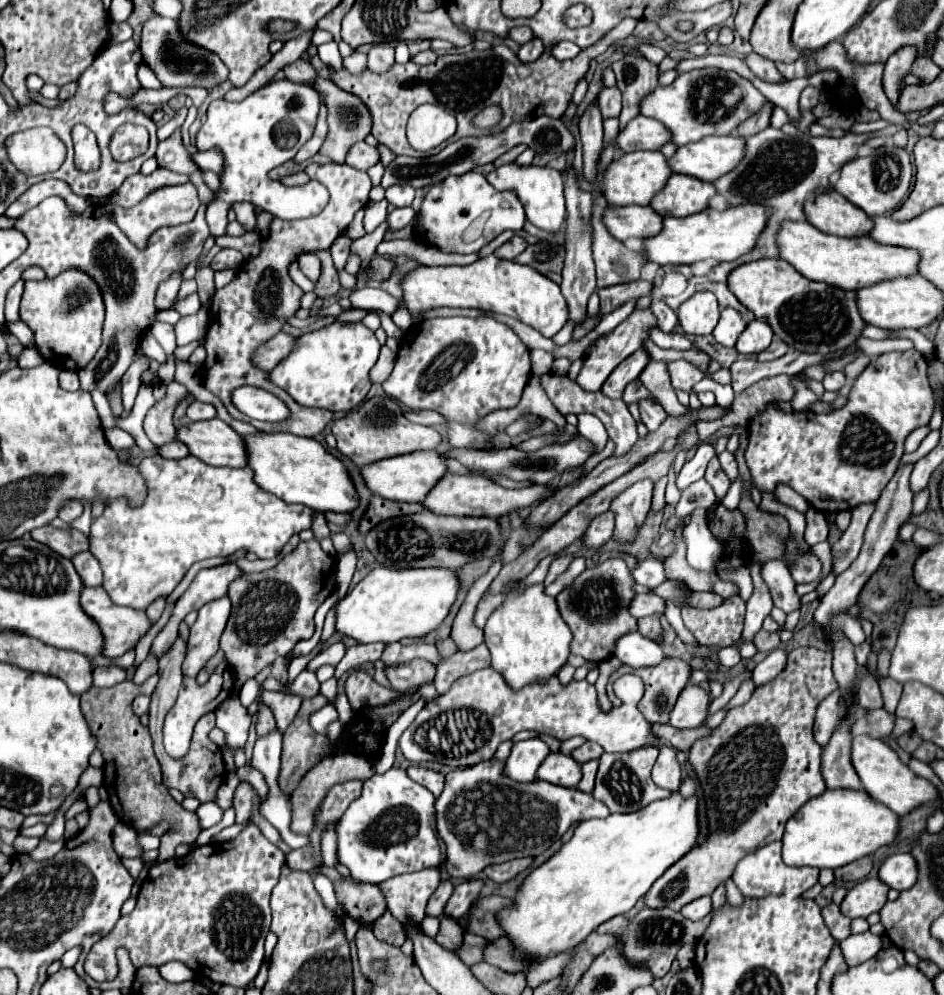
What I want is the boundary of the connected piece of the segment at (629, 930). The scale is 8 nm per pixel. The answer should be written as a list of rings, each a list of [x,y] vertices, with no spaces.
[[[644,907],[632,921],[626,921],[624,915],[618,915],[618,919],[610,919],[610,921],[602,923],[602,927],[598,927],[598,931],[620,935],[620,941],[626,943],[626,955],[630,955],[630,959],[638,959],[638,963],[646,963],[652,969],[654,977],[660,979],[670,971],[676,951],[686,943],[700,941],[702,935],[706,933],[710,921],[712,921],[712,913],[700,921],[688,921],[688,919],[678,919],[676,911]]]

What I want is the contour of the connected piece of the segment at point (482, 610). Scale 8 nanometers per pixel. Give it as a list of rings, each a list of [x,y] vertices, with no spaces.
[[[500,593],[500,595],[488,595],[488,597],[484,597],[484,599],[478,603],[478,609],[476,609],[476,615],[474,615],[476,627],[482,629],[482,627],[486,625],[486,621],[488,621],[488,617],[492,615],[492,611],[494,611],[496,607],[500,607],[502,601],[504,601],[504,595],[502,595],[502,593]]]

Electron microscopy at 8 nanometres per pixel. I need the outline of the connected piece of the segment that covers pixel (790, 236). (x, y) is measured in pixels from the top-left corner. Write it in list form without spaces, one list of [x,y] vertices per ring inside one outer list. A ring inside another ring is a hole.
[[[786,221],[786,225],[782,225],[778,233],[778,245],[782,259],[788,261],[794,269],[798,269],[804,277],[812,281],[824,281],[828,285],[846,291],[860,291],[886,279],[918,275],[918,265],[920,265],[920,253],[916,249],[882,245],[870,237],[860,237],[860,239],[834,237],[818,231],[806,221],[802,223]]]

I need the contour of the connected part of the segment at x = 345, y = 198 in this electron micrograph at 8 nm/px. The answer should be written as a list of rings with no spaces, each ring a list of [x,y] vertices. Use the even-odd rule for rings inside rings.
[[[310,163],[306,167],[306,173],[310,179],[320,181],[326,185],[330,191],[330,201],[326,205],[326,211],[322,211],[316,217],[310,219],[296,219],[296,221],[282,221],[274,219],[270,225],[270,237],[262,241],[262,253],[254,259],[248,259],[242,263],[238,269],[236,279],[222,287],[216,289],[212,307],[210,307],[210,327],[206,333],[206,361],[202,365],[202,375],[200,383],[204,389],[212,391],[220,403],[226,407],[226,411],[232,415],[232,403],[230,403],[230,391],[232,391],[232,381],[250,381],[252,385],[266,387],[272,393],[278,393],[286,407],[290,409],[290,417],[278,423],[262,423],[262,421],[250,421],[256,429],[264,433],[292,433],[292,435],[302,435],[302,437],[316,437],[326,429],[326,425],[332,421],[334,413],[318,407],[304,407],[290,399],[286,391],[278,389],[270,379],[268,373],[260,367],[254,365],[252,355],[254,351],[260,349],[266,341],[270,341],[274,335],[282,331],[282,327],[288,323],[290,317],[296,317],[300,311],[300,299],[304,291],[290,281],[288,277],[288,265],[294,257],[300,255],[300,251],[312,251],[312,249],[330,249],[332,241],[342,235],[342,231],[350,225],[354,219],[356,211],[366,207],[368,193],[370,193],[370,177],[362,171],[356,171],[354,167],[346,163],[326,163],[326,165],[316,165]]]

